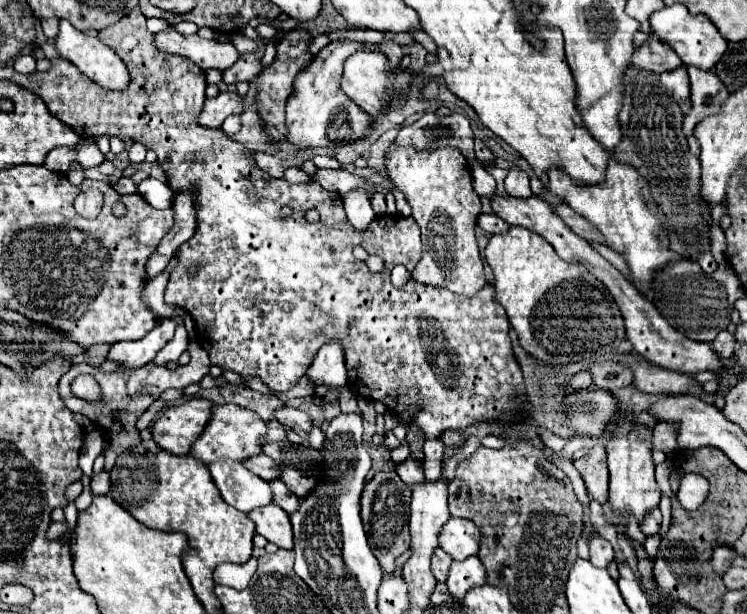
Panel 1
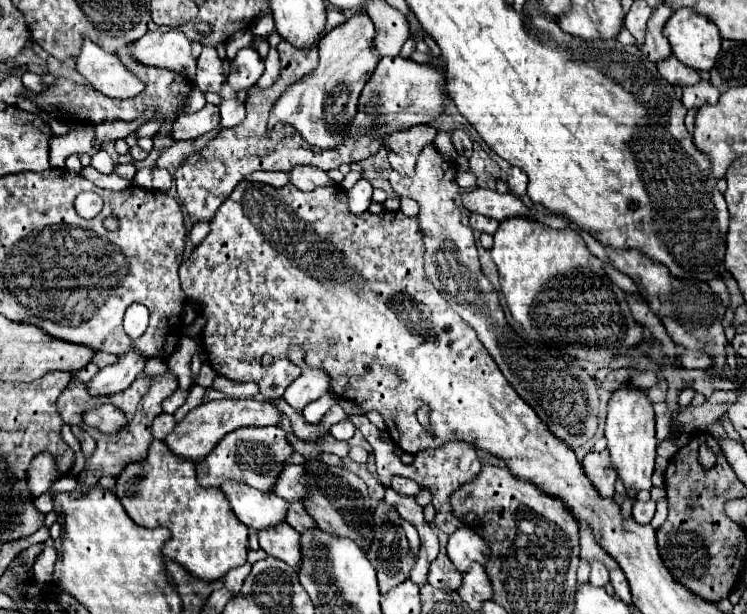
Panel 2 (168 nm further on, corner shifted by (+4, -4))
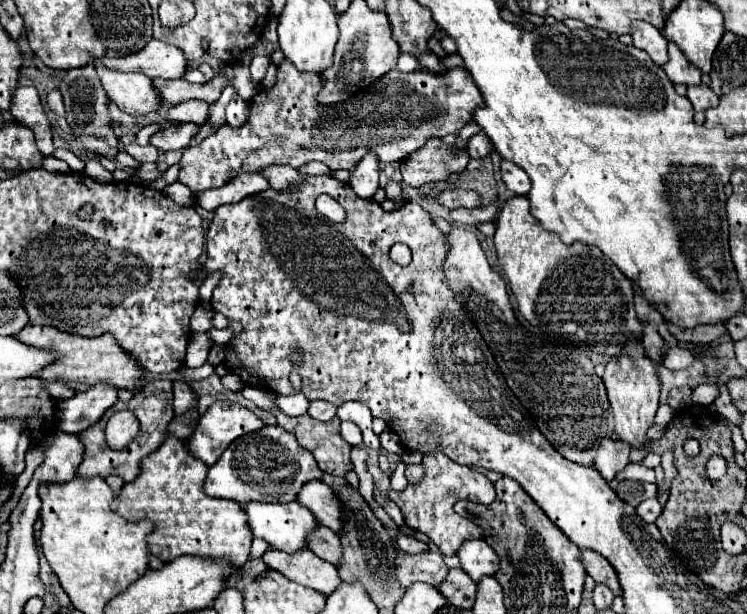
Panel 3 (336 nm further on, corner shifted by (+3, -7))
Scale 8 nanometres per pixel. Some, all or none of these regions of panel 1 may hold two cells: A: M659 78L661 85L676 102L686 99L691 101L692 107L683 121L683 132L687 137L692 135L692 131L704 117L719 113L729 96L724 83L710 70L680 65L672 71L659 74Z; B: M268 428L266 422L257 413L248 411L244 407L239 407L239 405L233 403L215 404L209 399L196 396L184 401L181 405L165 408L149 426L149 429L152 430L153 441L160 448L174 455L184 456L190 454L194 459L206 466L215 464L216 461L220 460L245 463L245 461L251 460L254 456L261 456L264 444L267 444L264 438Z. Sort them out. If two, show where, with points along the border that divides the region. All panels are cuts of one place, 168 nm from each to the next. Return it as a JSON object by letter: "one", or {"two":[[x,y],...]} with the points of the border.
{"A":{"two":[[687,66],[688,82],[689,98]]},"B":{"two":[[215,404],[209,420],[203,431],[191,445],[189,453]]}}

